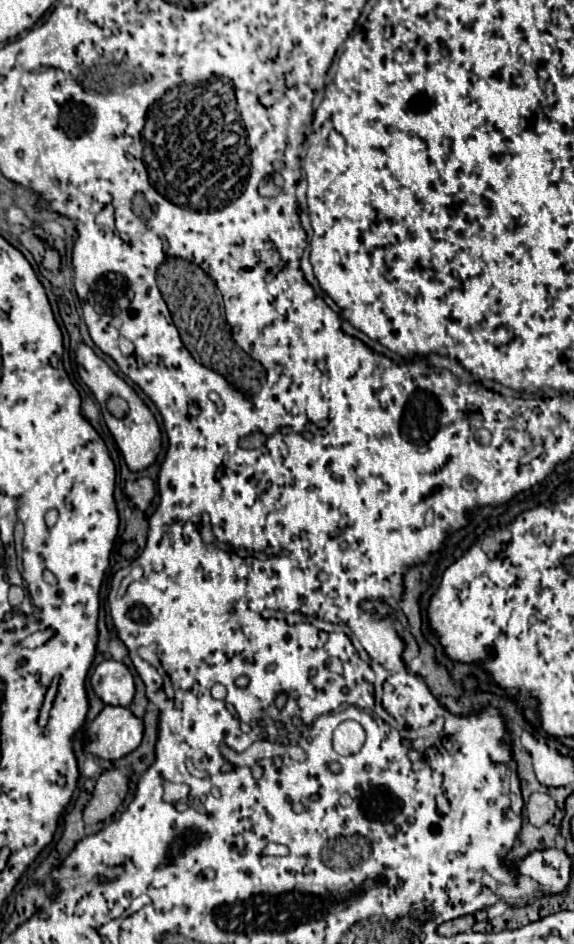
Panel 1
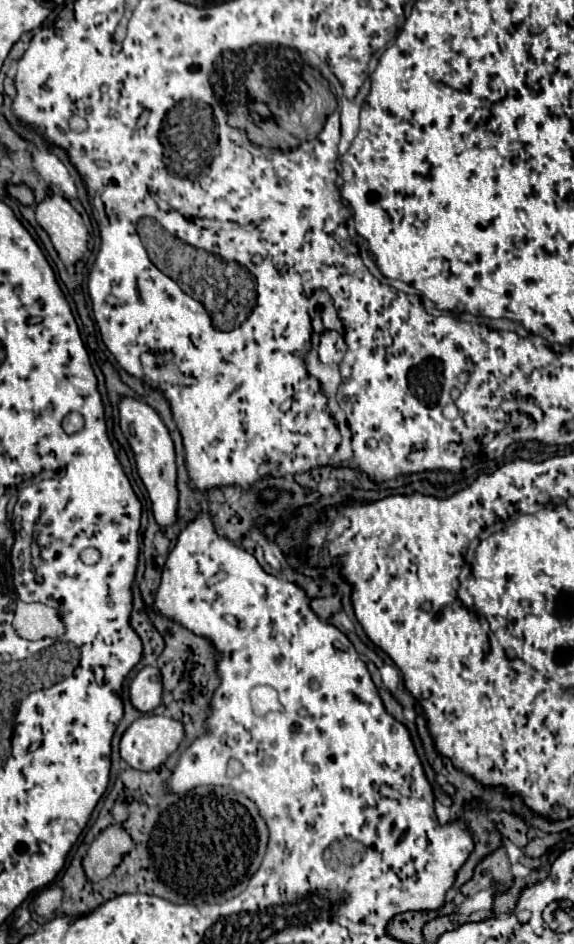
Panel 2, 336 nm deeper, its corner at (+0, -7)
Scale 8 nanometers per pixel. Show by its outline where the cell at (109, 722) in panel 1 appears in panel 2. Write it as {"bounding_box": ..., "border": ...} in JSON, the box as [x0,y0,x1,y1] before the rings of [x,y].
{"bounding_box":[120,715,184,771],"border":[[[142,715],[124,733],[120,741],[120,755],[130,767],[138,771],[152,771],[160,767],[180,747],[182,741],[184,741],[184,725],[180,721],[164,715]]]}

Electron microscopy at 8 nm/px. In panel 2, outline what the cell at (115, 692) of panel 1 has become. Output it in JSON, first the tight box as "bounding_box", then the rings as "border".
{"bounding_box":[130,667,162,713],"border":[[[144,667],[130,683],[130,699],[132,705],[150,713],[162,703],[162,675],[158,667]]]}

